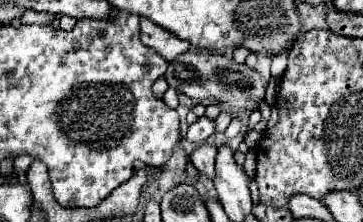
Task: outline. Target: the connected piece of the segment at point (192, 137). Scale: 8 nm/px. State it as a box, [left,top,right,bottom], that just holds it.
[187,117,215,145]

